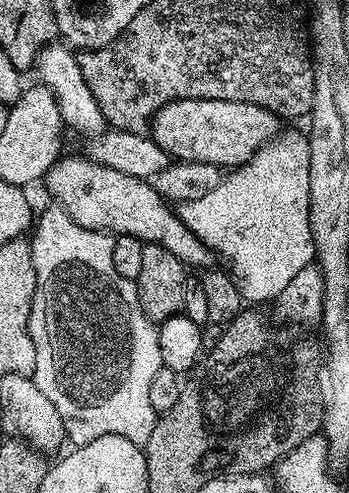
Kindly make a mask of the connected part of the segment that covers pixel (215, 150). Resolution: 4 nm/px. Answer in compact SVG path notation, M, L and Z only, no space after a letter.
M182 99L168 101L152 117L150 136L166 151L169 158L177 161L210 163L220 166L221 170L231 171L237 165L245 165L263 147L281 136L281 118L254 103L238 103L226 99Z

